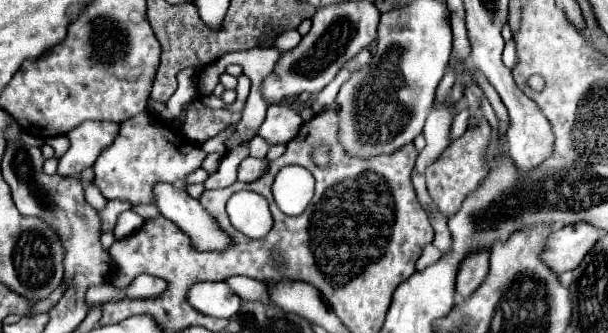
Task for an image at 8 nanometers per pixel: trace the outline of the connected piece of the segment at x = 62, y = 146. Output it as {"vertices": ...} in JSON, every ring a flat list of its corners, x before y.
{"vertices":[[65,135,45,139,45,143,47,143,47,145,51,145,51,147,55,149,55,155,57,155,57,157,61,157,61,155,67,151,70,145,69,140]]}

